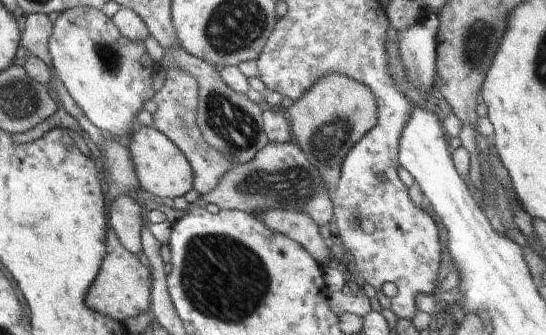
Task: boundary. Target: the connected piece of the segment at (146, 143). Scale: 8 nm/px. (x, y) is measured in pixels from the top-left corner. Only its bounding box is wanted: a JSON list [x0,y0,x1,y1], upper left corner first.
[128,125,194,198]

